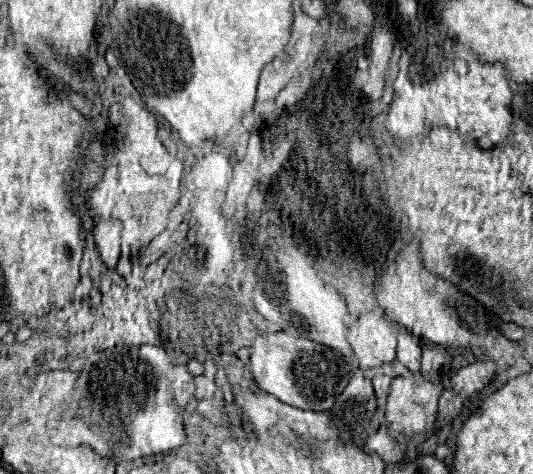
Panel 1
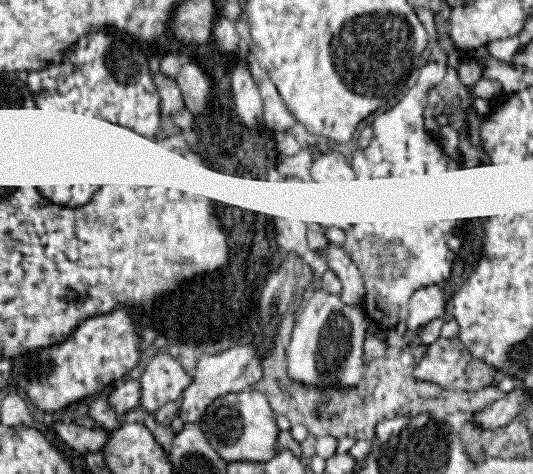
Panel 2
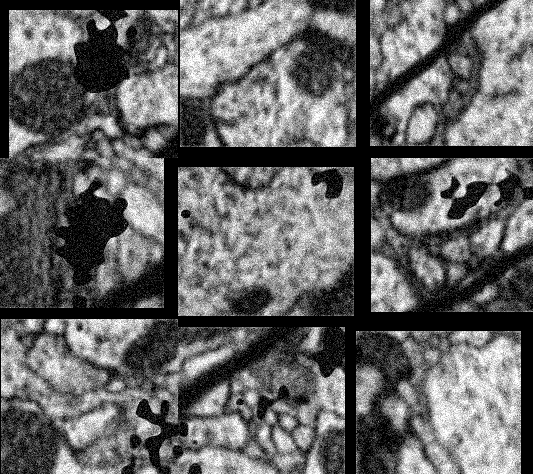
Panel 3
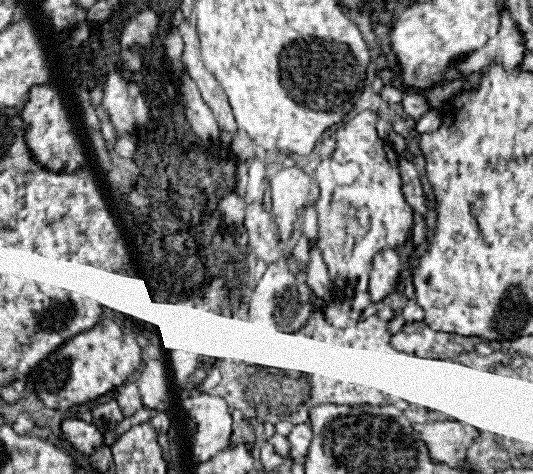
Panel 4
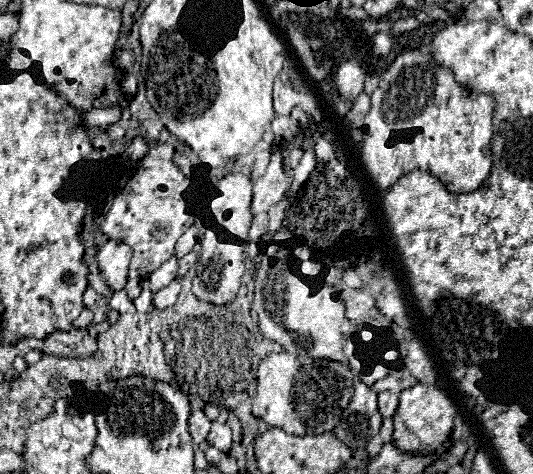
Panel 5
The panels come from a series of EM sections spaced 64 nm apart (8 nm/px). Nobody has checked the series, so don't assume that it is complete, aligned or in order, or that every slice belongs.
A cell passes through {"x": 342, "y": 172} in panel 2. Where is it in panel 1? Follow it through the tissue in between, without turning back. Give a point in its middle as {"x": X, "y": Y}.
{"x": 203, "y": 258}

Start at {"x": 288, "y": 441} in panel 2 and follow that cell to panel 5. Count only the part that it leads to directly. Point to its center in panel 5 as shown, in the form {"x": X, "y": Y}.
{"x": 250, "y": 430}

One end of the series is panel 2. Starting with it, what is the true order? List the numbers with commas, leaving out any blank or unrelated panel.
2, 3, 4, 1, 5

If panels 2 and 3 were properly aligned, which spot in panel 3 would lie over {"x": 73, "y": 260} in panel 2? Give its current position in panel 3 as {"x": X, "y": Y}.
{"x": 253, "y": 256}

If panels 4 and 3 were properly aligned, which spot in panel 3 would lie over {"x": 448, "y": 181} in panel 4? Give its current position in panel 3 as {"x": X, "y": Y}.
{"x": 485, "y": 50}

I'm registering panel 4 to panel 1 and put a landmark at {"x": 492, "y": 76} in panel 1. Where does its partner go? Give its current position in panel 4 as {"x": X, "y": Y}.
{"x": 40, "y": 97}

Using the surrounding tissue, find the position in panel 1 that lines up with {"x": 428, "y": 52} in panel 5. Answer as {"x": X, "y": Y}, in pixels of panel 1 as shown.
{"x": 448, "y": 20}

